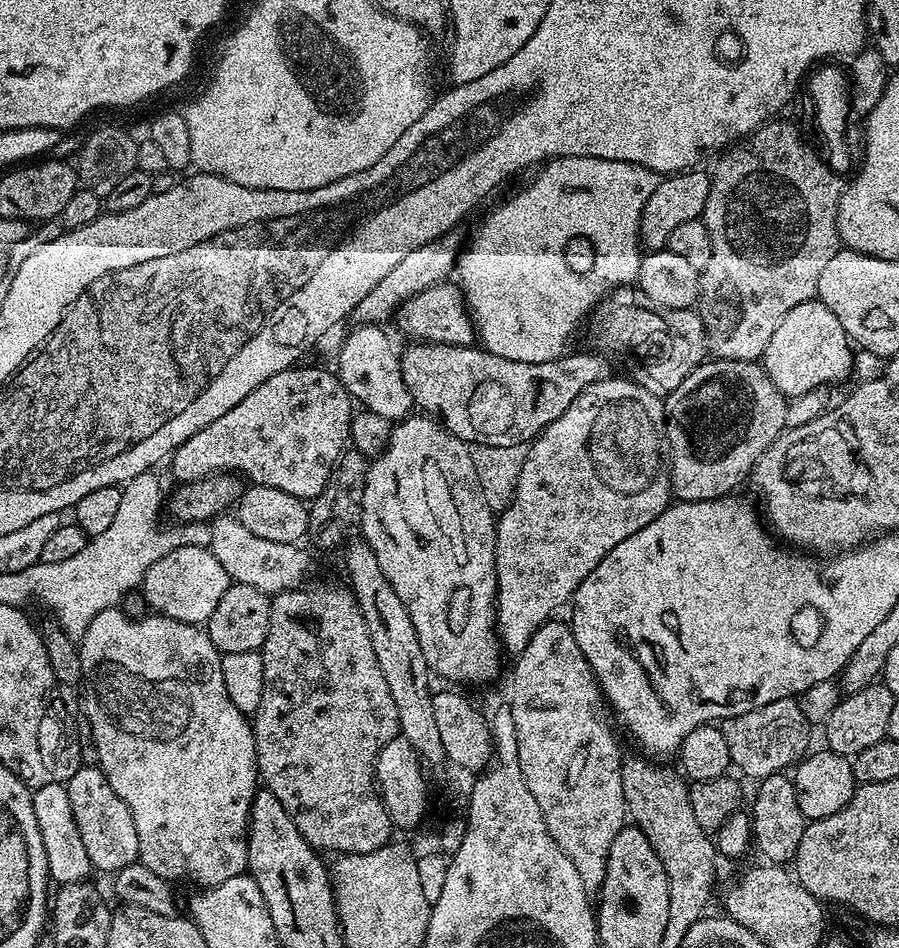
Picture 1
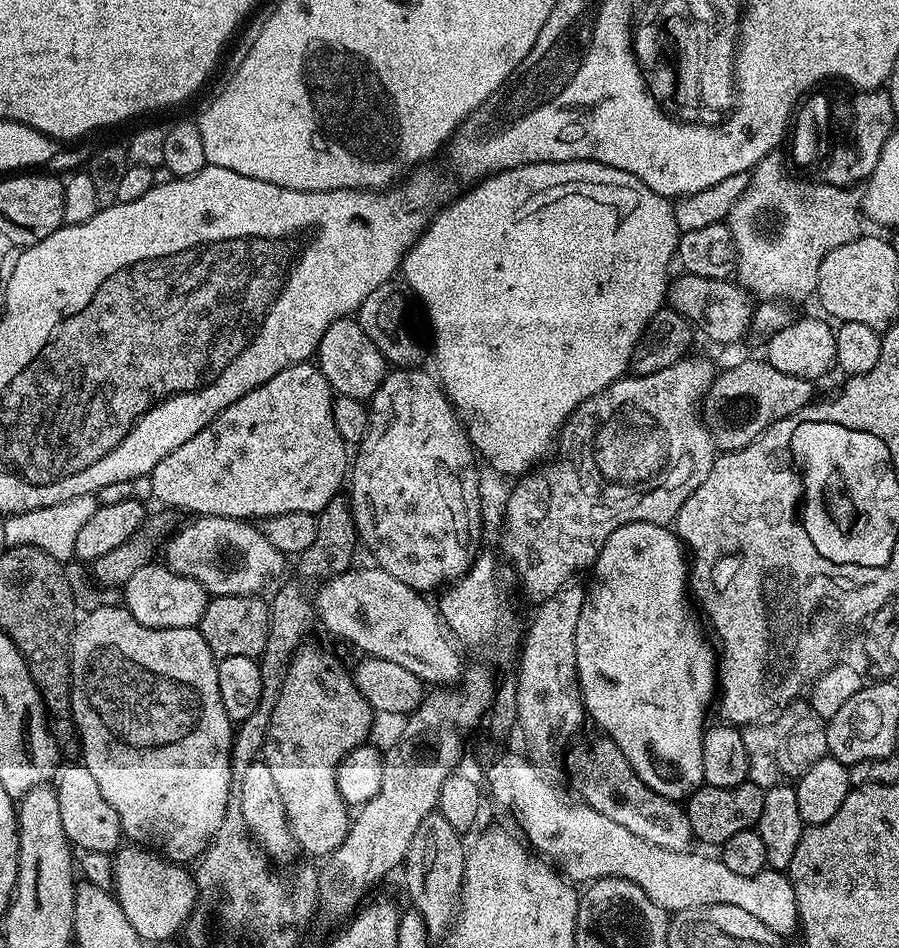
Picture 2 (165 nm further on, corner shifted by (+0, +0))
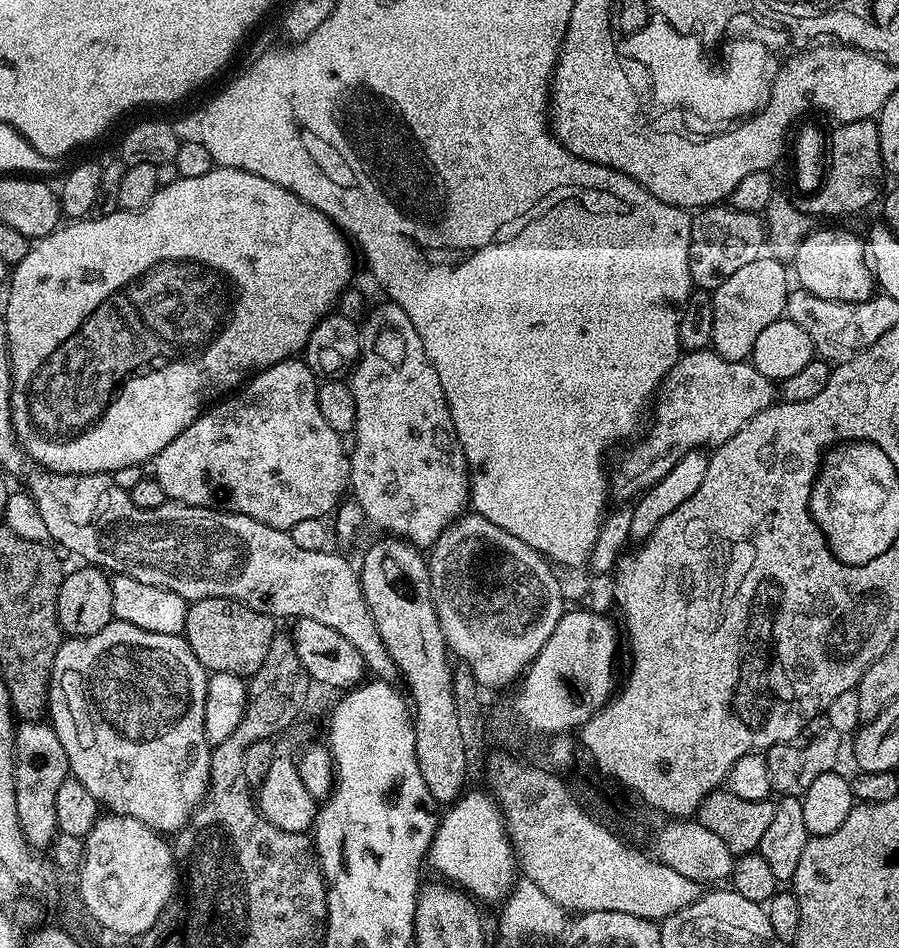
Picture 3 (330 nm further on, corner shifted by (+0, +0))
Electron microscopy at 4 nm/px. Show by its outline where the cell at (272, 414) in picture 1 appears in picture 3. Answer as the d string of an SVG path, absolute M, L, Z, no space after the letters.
M303 359L283 360L257 372L235 394L201 412L193 424L186 426L154 458L154 475L162 482L169 501L237 512L266 526L285 530L298 526L298 522L306 522L306 518L327 517L327 512L329 515L349 491L350 452L340 441L343 440L341 433L330 430L326 418L322 418L317 387L318 377Z

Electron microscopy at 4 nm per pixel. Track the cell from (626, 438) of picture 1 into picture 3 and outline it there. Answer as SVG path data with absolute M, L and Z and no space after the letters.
M714 350L684 352L680 361L670 369L664 378L664 383L658 389L654 407L650 412L650 416L656 419L652 424L652 429L644 437L641 435L631 445L633 448L621 458L616 473L614 471L611 473L610 488L615 499L617 496L620 499L617 501L631 501L637 494L643 493L660 481L687 452L703 449L705 447L703 444L719 446L725 444L730 438L734 438L734 434L738 434L738 430L742 430L742 426L746 426L750 418L754 418L754 414L772 405L774 402L772 388L774 388L773 381L758 374L758 370L750 362L727 360Z

